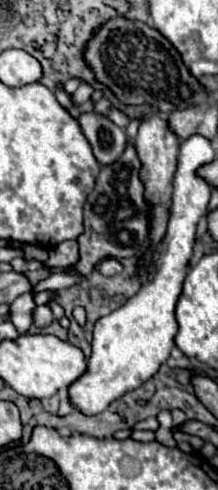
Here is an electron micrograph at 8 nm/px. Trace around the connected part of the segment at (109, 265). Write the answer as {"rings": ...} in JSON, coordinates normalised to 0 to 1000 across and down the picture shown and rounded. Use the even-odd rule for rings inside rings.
{"rings":[[[477,529],[477,533],[459,533],[450,553],[468,561],[541,561],[541,557],[560,557],[560,541],[541,529]]]}

